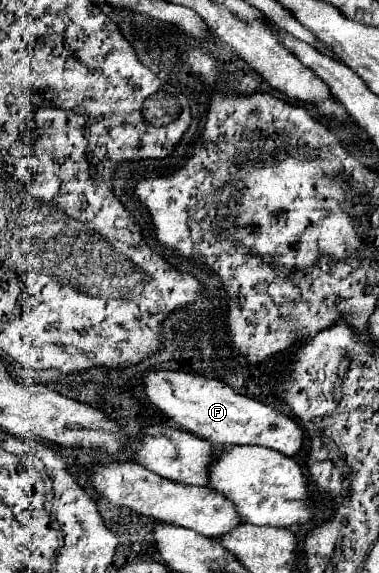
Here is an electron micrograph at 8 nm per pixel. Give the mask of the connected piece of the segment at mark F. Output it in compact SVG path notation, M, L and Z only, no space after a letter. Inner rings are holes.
M155 370L145 378L147 400L177 422L183 430L213 442L215 446L265 446L285 456L295 456L303 448L303 430L283 412L263 402L237 394L227 384L199 374L179 370Z

